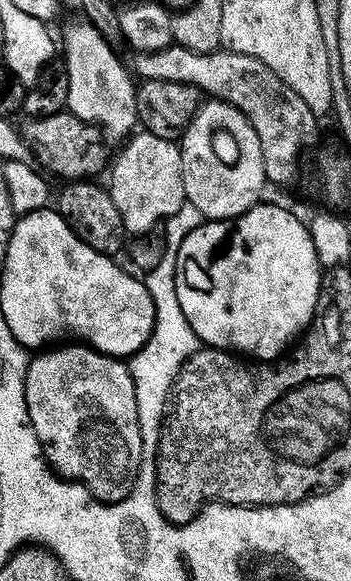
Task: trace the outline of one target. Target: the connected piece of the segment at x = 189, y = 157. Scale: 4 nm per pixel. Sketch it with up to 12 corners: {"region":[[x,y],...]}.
{"region":[[206,101],[180,135],[185,201],[232,220],[262,201],[263,148]]}

